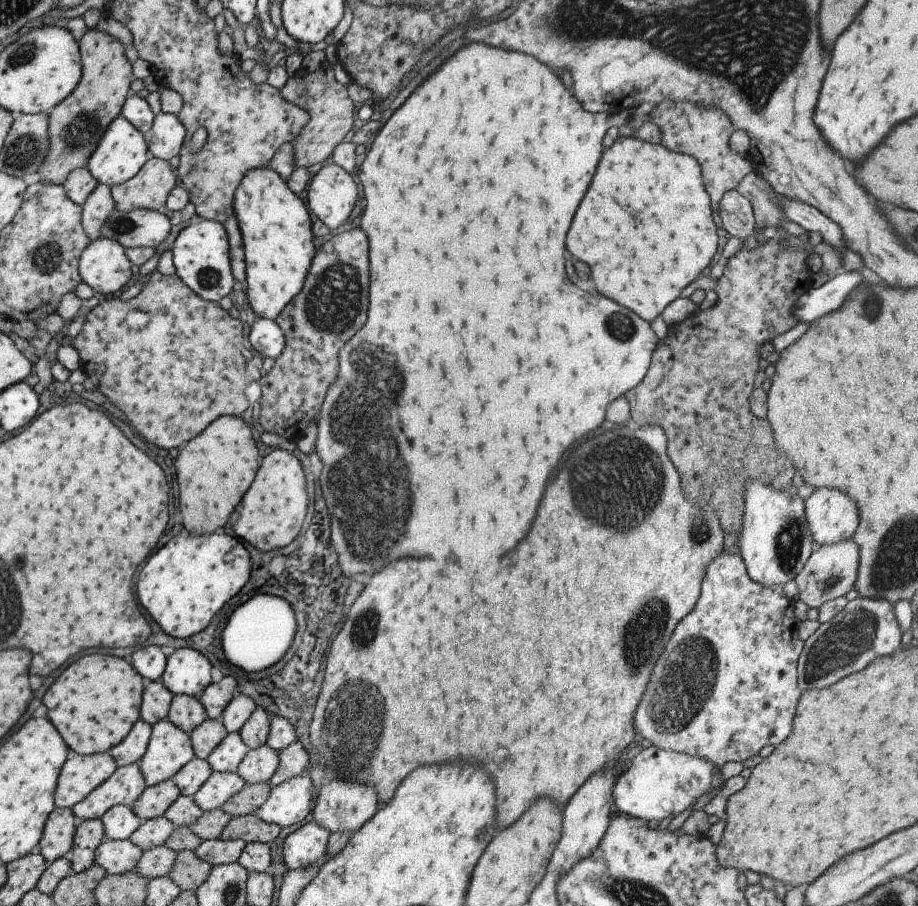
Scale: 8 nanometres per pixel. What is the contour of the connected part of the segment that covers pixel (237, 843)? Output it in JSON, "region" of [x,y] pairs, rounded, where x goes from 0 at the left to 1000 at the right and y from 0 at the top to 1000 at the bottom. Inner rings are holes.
{"region":[[[241,925],[220,927],[209,940],[218,949],[229,956],[255,953],[263,943],[268,929],[260,926],[245,927]]]}

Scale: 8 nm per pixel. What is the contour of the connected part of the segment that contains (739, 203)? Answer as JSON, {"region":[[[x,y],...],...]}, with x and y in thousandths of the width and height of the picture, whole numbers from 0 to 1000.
{"region":[[[801,209],[788,214],[783,224],[783,241],[786,252],[802,265],[809,265],[821,258],[821,240],[816,221],[807,216]]]}

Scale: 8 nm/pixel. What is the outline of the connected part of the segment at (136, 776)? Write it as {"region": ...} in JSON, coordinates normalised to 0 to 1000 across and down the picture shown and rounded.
{"region":[[[149,842],[127,847],[117,861],[105,868],[90,883],[76,893],[83,907],[93,904],[109,904],[123,889],[143,891],[145,884],[159,869]]]}

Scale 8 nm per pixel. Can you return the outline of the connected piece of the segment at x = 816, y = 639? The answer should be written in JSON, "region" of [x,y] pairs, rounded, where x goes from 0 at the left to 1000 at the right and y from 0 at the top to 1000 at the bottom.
{"region":[[[934,657],[910,678],[901,689],[891,693],[876,708],[874,721],[867,728],[870,762],[897,759],[924,744],[938,740],[953,725],[973,722],[980,714],[981,700],[973,668],[963,660]]]}

